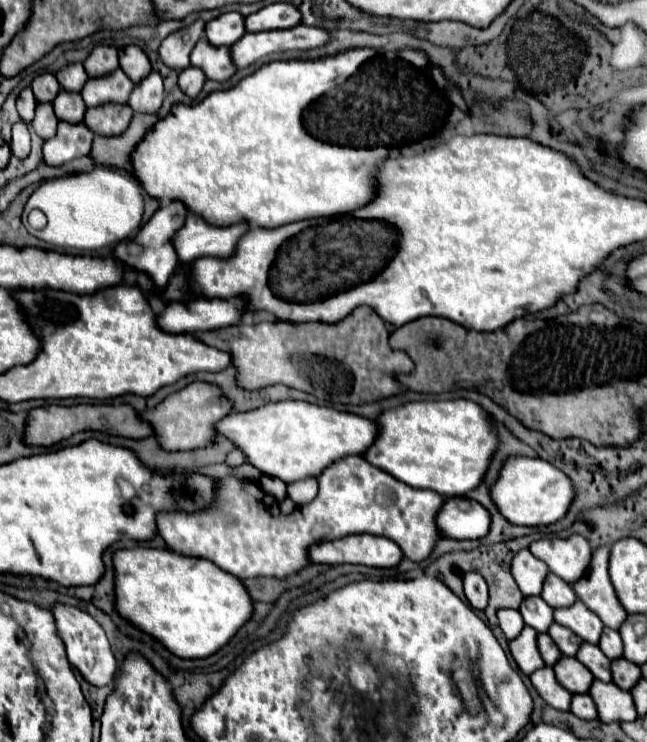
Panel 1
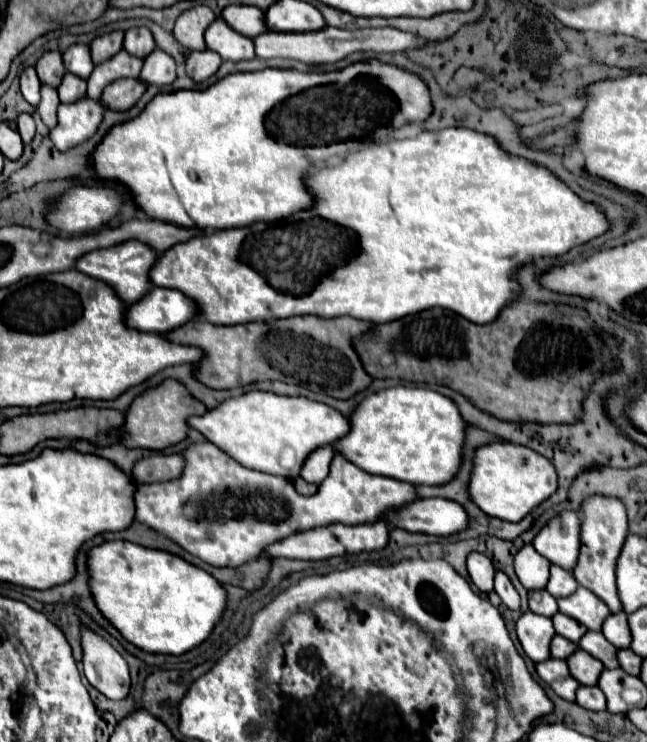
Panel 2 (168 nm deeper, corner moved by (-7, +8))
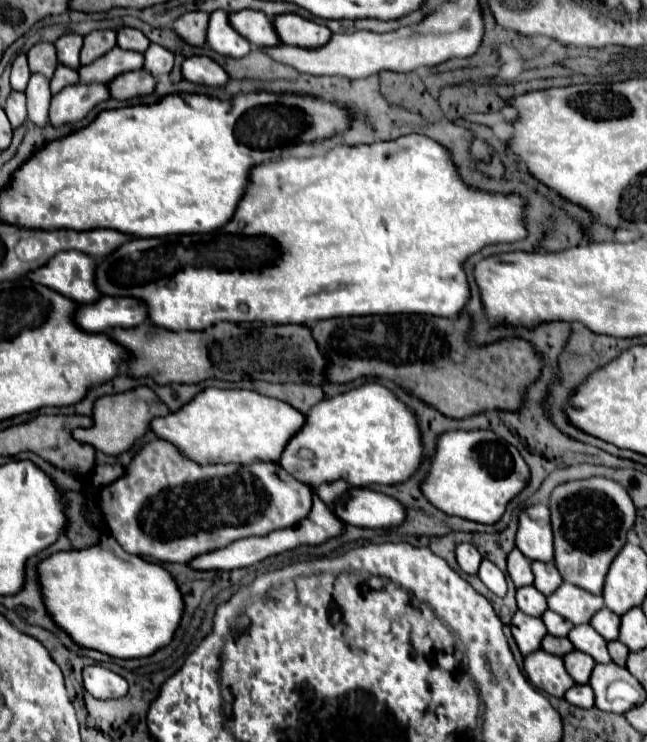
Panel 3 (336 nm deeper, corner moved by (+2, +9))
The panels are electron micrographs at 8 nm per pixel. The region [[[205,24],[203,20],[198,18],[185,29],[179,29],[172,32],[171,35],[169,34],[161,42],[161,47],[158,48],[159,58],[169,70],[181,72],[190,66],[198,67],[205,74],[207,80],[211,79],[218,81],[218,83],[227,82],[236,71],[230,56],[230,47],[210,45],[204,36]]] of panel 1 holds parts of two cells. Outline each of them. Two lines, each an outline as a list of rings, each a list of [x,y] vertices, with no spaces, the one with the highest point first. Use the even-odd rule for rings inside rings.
[[[198,18],[193,24],[169,34],[161,42],[158,55],[169,70],[181,72],[190,67],[190,53],[195,44],[204,38],[205,22]]]
[[[207,38],[195,44],[190,53],[190,66],[198,67],[205,74],[207,80],[227,82],[235,73],[236,67],[230,56],[230,47],[214,46],[207,42]]]

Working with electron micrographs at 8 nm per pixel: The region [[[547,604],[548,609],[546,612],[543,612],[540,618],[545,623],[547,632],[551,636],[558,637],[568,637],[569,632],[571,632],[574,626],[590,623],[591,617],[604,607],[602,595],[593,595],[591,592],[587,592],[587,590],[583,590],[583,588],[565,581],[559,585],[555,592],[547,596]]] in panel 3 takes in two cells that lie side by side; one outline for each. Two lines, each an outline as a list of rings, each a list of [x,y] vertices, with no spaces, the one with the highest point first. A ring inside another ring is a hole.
[[[565,581],[547,596],[547,604],[548,610],[560,614],[574,626],[590,623],[591,617],[604,607],[602,595],[593,595]]]
[[[548,609],[546,612],[543,612],[540,618],[545,623],[547,632],[551,634],[551,636],[568,637],[569,632],[574,628],[571,621]]]

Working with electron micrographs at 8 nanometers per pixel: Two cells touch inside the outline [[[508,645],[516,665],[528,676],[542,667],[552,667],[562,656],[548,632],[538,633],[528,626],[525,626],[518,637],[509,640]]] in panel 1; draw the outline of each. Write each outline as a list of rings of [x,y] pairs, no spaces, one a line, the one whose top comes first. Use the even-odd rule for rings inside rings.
[[[525,626],[520,635],[509,640],[509,650],[516,665],[525,675],[532,675],[537,669],[545,667],[545,662],[537,648],[538,631]]]
[[[548,632],[538,633],[536,640],[539,654],[541,654],[545,665],[548,667],[555,665],[557,660],[561,658],[562,653],[560,649],[557,648],[557,645],[554,645],[553,639],[548,635]]]

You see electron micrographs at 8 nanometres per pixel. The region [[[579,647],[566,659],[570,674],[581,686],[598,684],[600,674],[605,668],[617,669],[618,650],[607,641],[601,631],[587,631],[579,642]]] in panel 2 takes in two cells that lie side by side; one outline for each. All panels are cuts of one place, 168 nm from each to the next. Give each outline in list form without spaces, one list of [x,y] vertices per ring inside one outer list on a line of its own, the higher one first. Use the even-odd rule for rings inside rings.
[[[587,631],[579,642],[579,647],[583,651],[596,657],[604,665],[604,668],[617,669],[619,661],[617,658],[618,650],[614,645],[607,641],[601,631]]]
[[[577,649],[571,657],[566,659],[570,674],[581,686],[594,686],[598,684],[604,665],[587,651]]]

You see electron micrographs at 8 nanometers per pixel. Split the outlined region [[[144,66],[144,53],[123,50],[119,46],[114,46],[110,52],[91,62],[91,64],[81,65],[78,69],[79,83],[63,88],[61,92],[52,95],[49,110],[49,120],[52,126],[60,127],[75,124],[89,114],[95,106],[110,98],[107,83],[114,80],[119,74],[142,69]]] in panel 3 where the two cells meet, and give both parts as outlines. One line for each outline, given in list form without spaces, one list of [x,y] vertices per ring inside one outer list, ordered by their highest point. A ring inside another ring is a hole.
[[[114,46],[110,52],[78,69],[79,83],[106,84],[119,74],[142,69],[144,53],[123,50]]]
[[[72,84],[52,95],[49,120],[52,126],[75,124],[89,114],[95,106],[110,98],[106,84]]]

